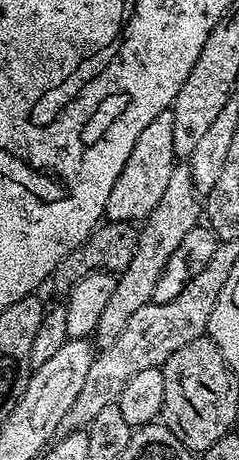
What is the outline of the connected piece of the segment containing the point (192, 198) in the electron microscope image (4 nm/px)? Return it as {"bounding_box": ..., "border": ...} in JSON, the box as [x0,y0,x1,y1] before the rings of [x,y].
{"bounding_box":[93,162,201,350],"border":[[[187,162],[176,163],[173,175],[169,177],[169,183],[165,194],[161,194],[161,202],[153,206],[153,210],[142,221],[138,229],[137,250],[133,250],[133,259],[124,272],[118,273],[113,294],[109,298],[101,318],[97,321],[93,344],[96,349],[102,350],[113,346],[117,342],[117,334],[125,330],[129,318],[141,310],[141,306],[152,303],[153,286],[157,286],[157,278],[161,278],[161,270],[165,270],[165,262],[169,262],[169,254],[181,246],[185,234],[189,230],[200,227],[201,224],[201,197],[193,186],[191,166]]]}

